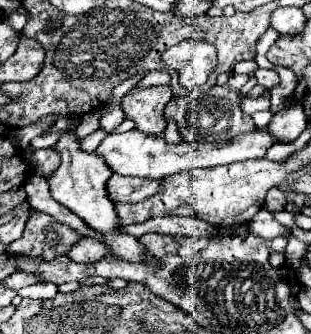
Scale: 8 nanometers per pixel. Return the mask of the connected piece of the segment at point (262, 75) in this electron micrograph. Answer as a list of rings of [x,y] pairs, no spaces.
[[[258,68],[258,70],[254,72],[254,76],[256,76],[256,82],[258,82],[264,90],[272,90],[274,86],[278,86],[278,84],[280,84],[280,78],[278,78],[278,74],[276,74],[274,70]]]

